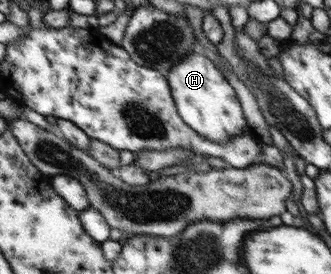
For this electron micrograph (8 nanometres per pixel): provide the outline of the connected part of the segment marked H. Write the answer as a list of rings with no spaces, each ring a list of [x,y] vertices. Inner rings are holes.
[[[189,53],[177,65],[169,69],[166,80],[169,82],[170,93],[179,116],[199,135],[215,141],[219,145],[227,144],[241,136],[241,129],[245,127],[245,119],[239,107],[239,101],[231,89],[231,85],[221,77],[221,73],[205,59],[203,55]]]

